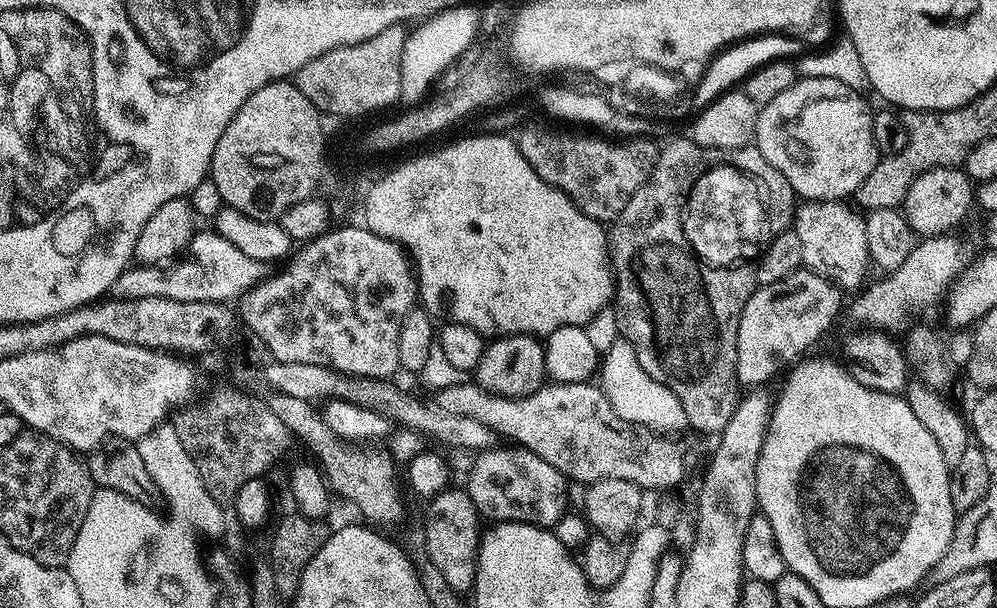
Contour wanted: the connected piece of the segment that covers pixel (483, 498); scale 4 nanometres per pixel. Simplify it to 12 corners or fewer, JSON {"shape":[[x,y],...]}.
{"shape":[[519,446],[475,453],[466,491],[488,522],[555,529],[569,481]]}

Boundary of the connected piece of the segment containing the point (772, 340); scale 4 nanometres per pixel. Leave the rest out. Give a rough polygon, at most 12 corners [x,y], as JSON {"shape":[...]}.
{"shape":[[791,272],[738,322],[736,377],[764,386],[827,334],[841,289]]}

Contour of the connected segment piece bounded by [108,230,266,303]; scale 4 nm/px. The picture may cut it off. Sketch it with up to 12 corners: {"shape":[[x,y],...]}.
{"shape":[[214,230],[199,231],[168,269],[133,265],[111,299],[228,302],[265,263]]}

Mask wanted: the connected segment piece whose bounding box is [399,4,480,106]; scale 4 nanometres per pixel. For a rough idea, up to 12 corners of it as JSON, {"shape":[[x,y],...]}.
{"shape":[[477,7],[425,19],[403,46],[399,101],[419,105],[477,39]]}

